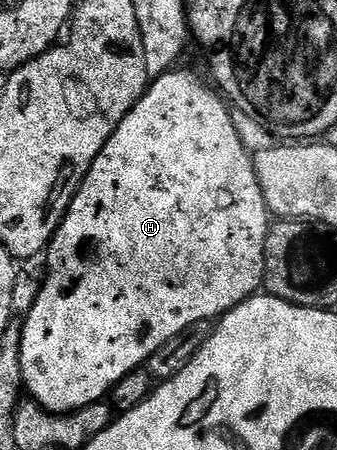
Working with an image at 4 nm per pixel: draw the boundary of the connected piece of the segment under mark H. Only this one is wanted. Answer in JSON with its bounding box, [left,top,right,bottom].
[19,70,272,415]

